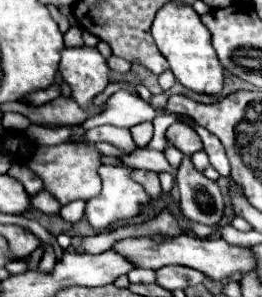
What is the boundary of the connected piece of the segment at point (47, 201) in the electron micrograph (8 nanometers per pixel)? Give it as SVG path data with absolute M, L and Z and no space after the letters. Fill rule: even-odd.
M42 189L40 193L36 193L32 197L32 207L40 209L44 213L58 214L62 205L50 193L46 193L46 189Z

